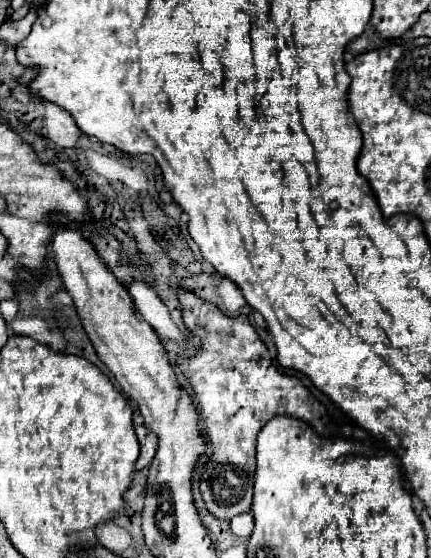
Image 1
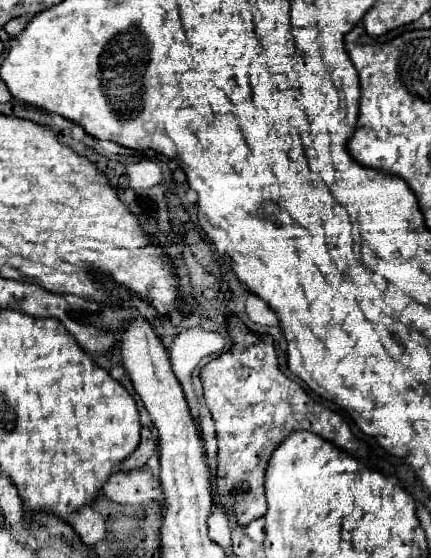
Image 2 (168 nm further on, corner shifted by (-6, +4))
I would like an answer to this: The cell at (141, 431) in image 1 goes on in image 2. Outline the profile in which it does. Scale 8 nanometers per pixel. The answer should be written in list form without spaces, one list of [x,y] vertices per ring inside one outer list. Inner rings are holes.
[[[142,427],[142,433],[140,433],[140,445],[136,447],[134,455],[128,455],[128,459],[124,459],[124,461],[120,463],[118,469],[130,471],[130,469],[136,469],[136,467],[144,467],[146,461],[152,457],[154,449],[156,449],[156,443],[154,443],[154,439],[152,439],[150,429],[148,429],[148,427]]]

